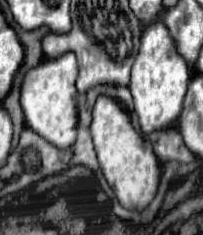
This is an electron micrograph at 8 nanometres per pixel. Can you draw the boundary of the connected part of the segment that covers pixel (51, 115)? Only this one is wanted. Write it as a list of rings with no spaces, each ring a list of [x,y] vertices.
[[[72,52],[54,60],[46,58],[36,68],[28,70],[28,74],[24,76],[20,104],[26,116],[26,126],[32,128],[50,144],[54,144],[56,148],[66,148],[76,142],[76,124],[78,124],[76,78],[78,78],[78,64]]]

